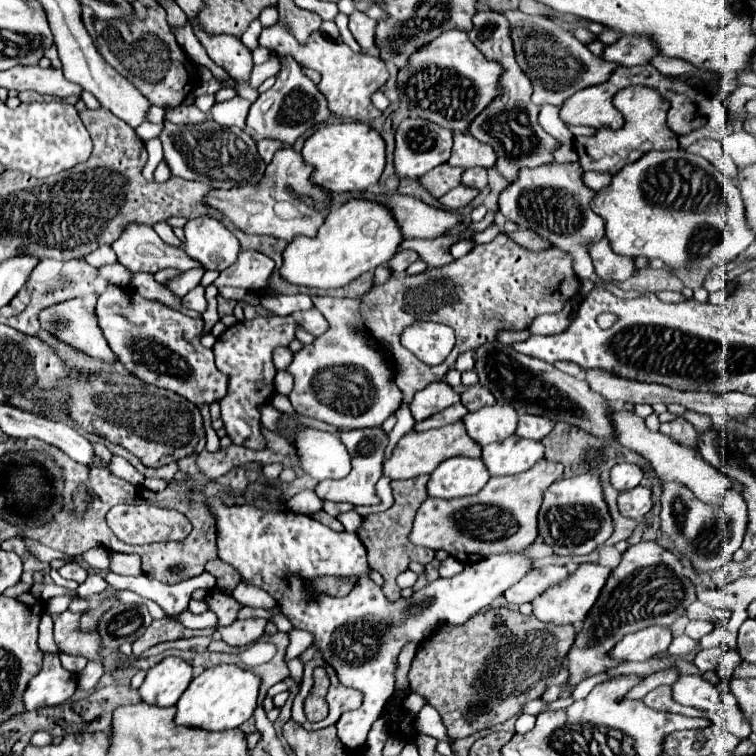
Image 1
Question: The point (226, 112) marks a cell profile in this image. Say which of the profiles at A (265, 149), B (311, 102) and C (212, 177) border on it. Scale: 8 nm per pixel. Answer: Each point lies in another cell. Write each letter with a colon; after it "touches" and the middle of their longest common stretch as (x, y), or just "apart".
A: apart
B: touches (247, 114)
C: touches (226, 125)

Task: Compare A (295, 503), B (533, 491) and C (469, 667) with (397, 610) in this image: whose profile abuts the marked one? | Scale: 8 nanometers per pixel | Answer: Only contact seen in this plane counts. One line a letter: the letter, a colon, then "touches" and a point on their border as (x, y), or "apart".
A: touches (297, 513)
B: touches (494, 554)
C: touches (451, 626)

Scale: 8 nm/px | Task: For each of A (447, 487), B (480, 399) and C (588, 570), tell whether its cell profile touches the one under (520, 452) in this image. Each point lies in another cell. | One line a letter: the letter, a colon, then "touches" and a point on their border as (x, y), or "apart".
A: touches (485, 466)
B: apart
C: apart

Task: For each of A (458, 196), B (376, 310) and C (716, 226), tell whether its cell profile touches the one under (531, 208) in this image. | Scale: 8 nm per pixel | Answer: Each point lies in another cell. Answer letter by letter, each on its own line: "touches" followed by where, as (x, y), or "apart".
A: apart
B: touches (572, 260)
C: touches (598, 214)

